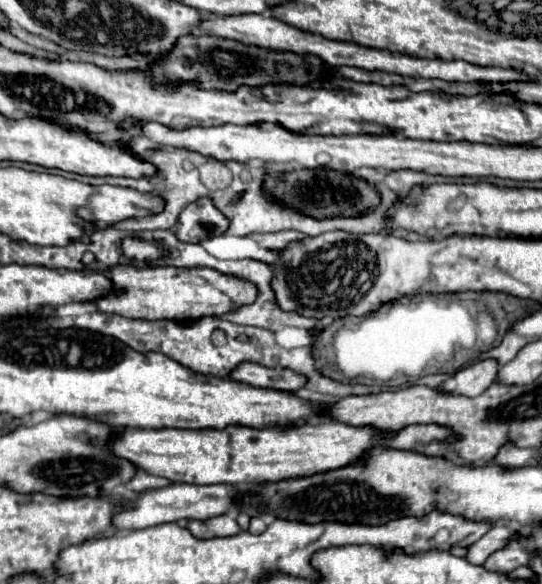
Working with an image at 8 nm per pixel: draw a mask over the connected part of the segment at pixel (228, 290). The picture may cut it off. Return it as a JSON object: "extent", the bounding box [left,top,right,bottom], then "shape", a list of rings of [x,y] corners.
{"extent":[93,267,257,323],"shape":[[[113,267],[111,279],[115,287],[125,289],[123,295],[109,295],[93,301],[105,313],[125,315],[129,319],[173,319],[177,323],[191,323],[205,315],[221,317],[241,307],[241,303],[253,303],[257,299],[257,287],[245,283],[245,279],[233,279],[233,275],[221,275],[213,269],[177,269],[177,267]]]}

